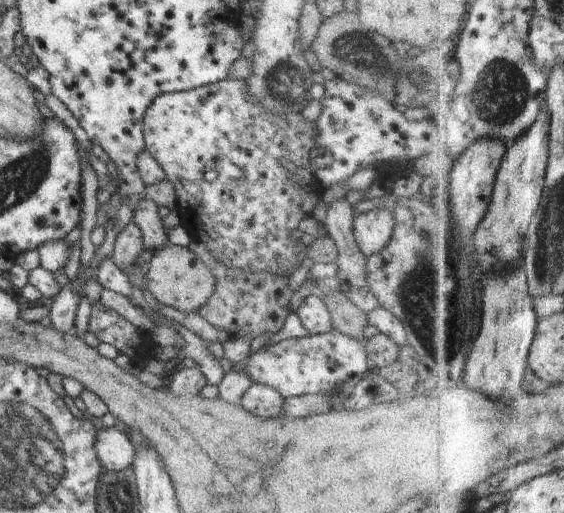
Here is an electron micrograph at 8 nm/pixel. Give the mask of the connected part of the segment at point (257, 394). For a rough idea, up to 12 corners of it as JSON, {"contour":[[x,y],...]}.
{"contour":[[253,384],[240,405],[252,415],[282,416],[283,399],[273,387]]}

